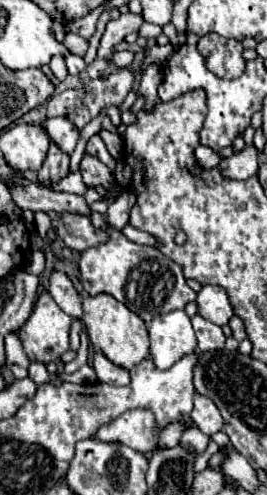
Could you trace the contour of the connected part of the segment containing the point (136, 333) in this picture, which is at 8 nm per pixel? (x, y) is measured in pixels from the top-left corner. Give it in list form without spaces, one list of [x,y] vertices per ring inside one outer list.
[[[98,294],[98,296],[88,296],[82,302],[84,306],[84,324],[86,332],[90,336],[90,342],[94,348],[98,348],[108,360],[112,360],[116,366],[122,366],[130,370],[138,362],[142,362],[150,350],[148,350],[148,330],[144,326],[144,320],[130,312],[122,302],[108,294]]]

